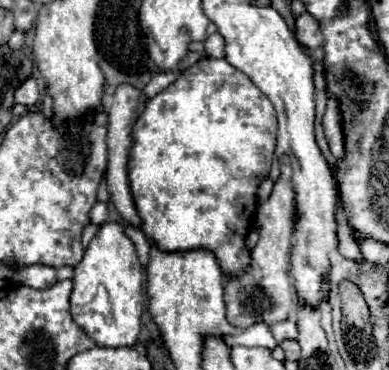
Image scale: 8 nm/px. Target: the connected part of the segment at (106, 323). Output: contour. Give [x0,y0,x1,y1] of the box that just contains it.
[70,222,144,348]

